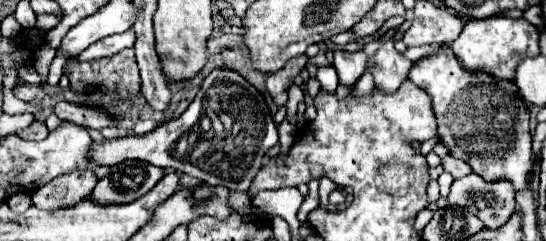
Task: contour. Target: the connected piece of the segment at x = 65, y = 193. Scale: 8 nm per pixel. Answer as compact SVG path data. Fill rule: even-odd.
M88 168L74 174L64 174L62 178L54 178L48 182L48 186L42 186L32 194L34 206L42 210L56 210L60 206L72 206L72 202L78 202L80 198L86 198L92 194L98 178Z

